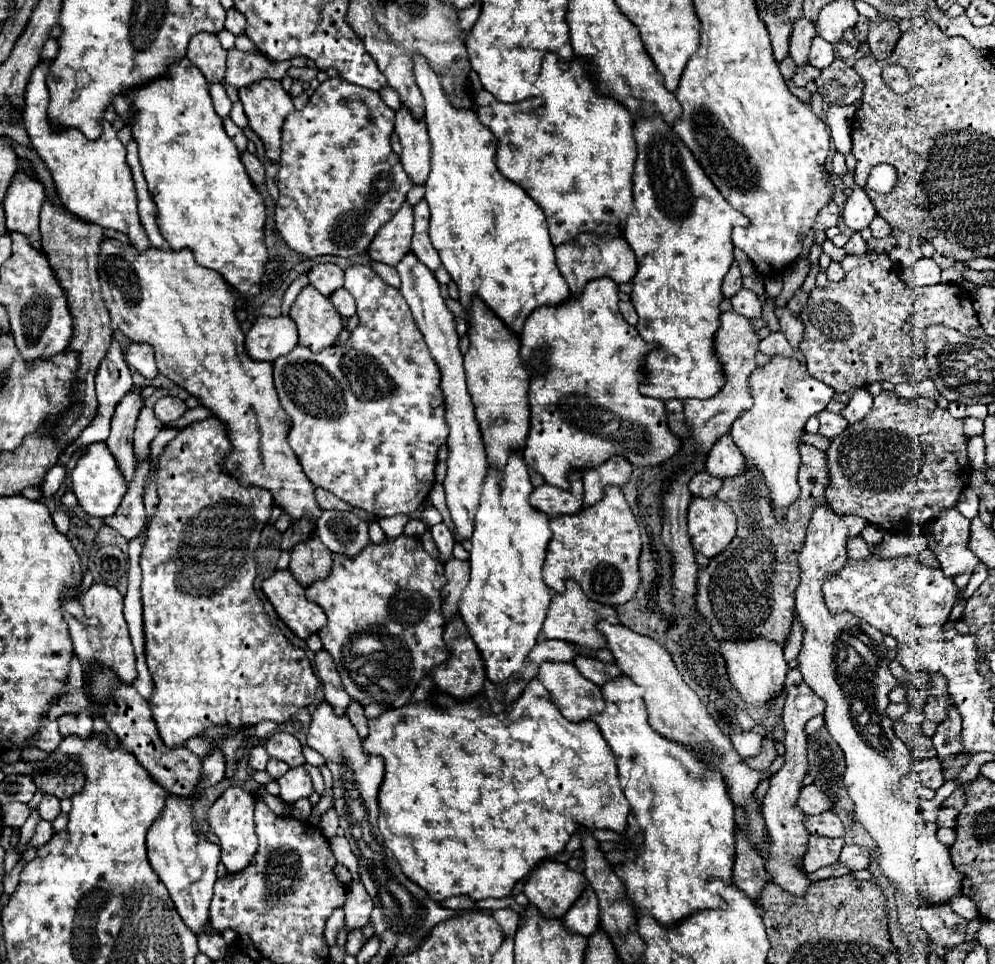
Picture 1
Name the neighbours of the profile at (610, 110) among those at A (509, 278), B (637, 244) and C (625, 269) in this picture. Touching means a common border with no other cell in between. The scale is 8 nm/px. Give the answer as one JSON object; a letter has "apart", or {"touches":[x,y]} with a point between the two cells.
{"A":{"touches":[511,179]},"B":{"touches":[632,177]},"C":{"touches":[587,232]}}

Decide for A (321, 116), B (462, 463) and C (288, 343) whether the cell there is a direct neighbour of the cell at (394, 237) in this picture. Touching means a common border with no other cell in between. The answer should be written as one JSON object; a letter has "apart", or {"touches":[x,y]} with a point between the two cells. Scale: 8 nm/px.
{"A":{"touches":[383,225]},"B":{"touches":[401,258]},"C":"apart"}

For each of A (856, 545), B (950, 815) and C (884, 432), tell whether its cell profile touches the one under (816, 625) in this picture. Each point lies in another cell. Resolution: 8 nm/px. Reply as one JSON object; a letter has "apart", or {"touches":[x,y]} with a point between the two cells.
{"A":{"touches":[845,545]},"B":{"touches":[936,816]},"C":{"touches":[847,514]}}

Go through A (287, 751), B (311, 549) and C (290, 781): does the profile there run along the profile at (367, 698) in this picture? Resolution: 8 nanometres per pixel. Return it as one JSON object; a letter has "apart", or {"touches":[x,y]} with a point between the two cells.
{"A":"apart","B":{"touches":[326,575]},"C":"apart"}

